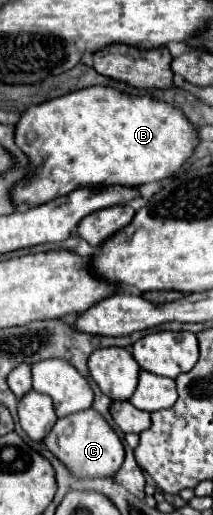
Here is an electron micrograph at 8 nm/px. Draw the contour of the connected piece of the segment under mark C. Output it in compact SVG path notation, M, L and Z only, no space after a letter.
M94 409L78 411L68 417L56 421L52 431L44 439L50 453L54 453L64 467L78 479L98 479L98 477L114 477L120 471L124 461L124 447L114 429L96 413Z

